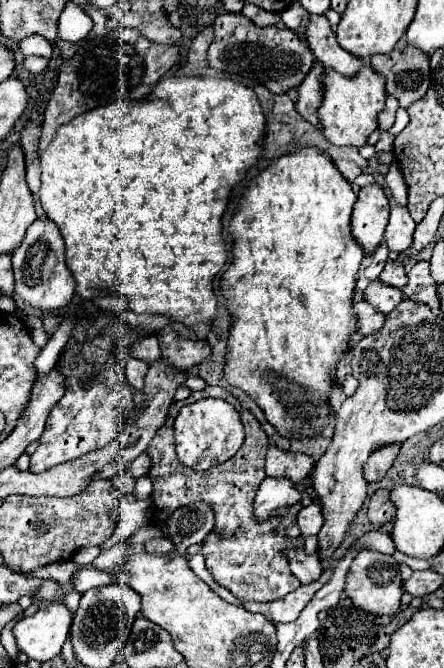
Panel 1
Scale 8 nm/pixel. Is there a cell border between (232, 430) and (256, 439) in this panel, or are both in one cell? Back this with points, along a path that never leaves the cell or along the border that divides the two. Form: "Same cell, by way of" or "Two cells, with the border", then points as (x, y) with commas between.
Two cells, with the border (195, 470), (205, 471), (213, 466), (217, 466), (217, 464), (228, 462), (239, 451), (246, 436), (239, 411), (229, 401), (210, 397), (197, 402)

